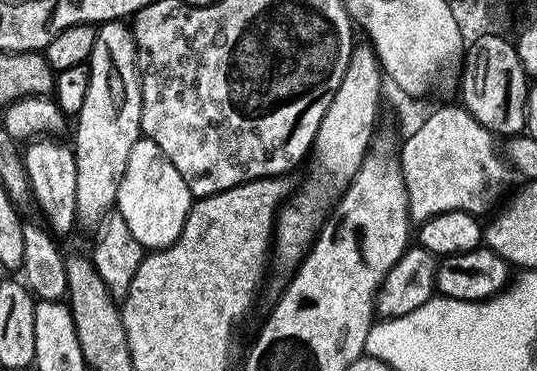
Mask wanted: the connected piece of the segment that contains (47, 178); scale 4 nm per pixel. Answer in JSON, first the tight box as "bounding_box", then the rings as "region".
{"bounding_box":[23,137,78,237],"region":[[[49,137],[38,138],[26,146],[23,156],[36,208],[47,219],[48,228],[60,237],[76,229],[78,224],[78,163],[76,152],[57,142]]]}

